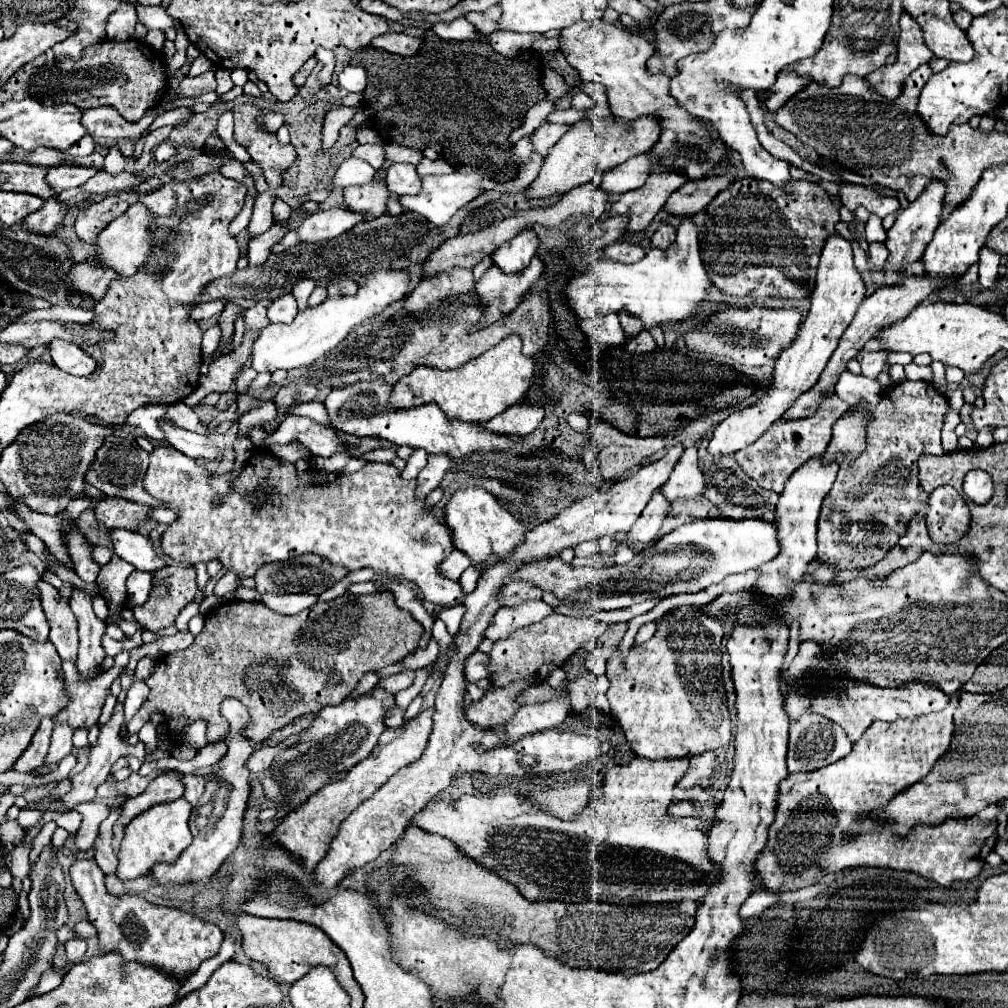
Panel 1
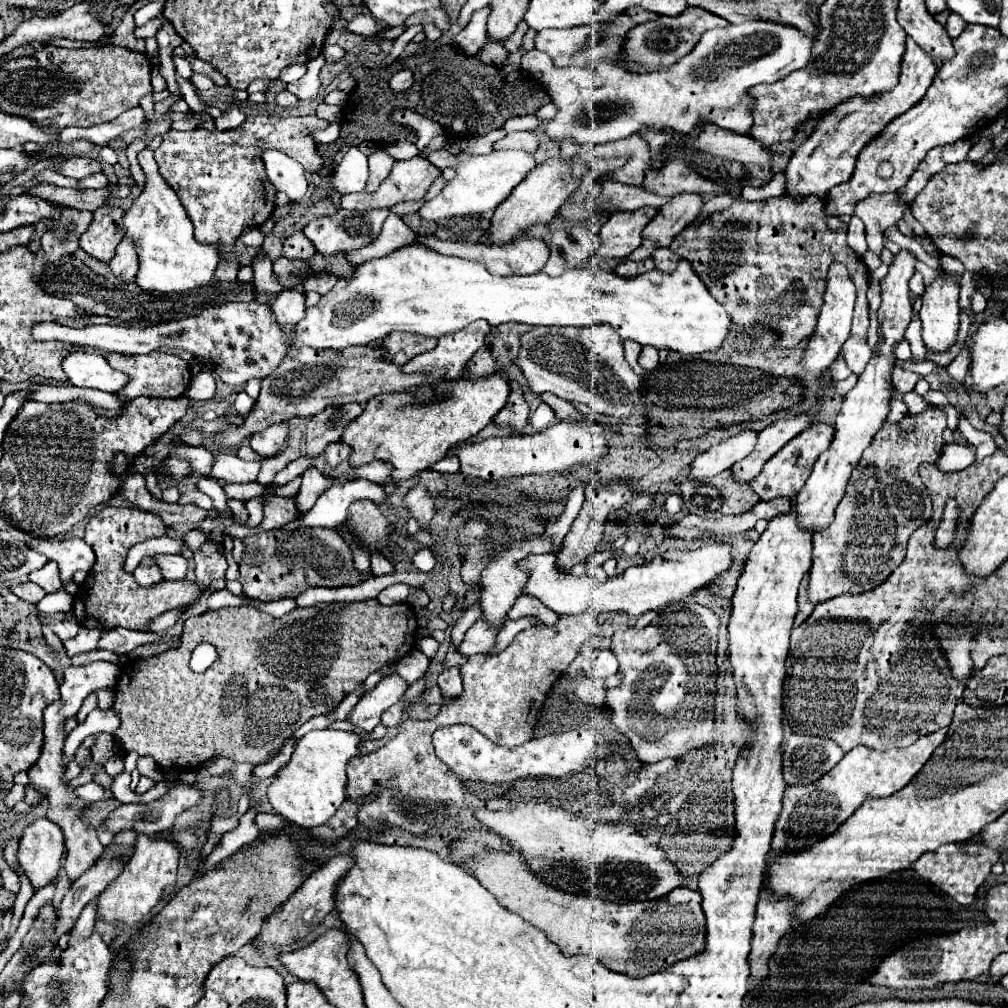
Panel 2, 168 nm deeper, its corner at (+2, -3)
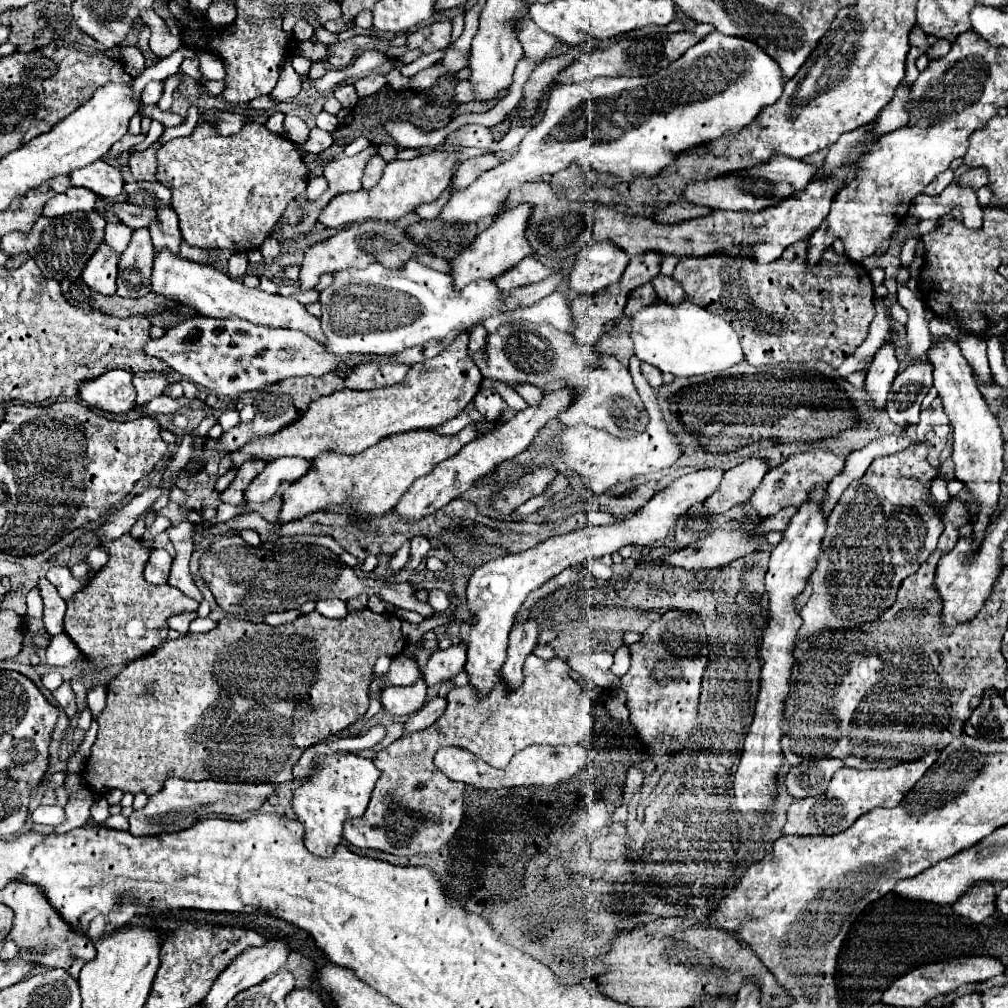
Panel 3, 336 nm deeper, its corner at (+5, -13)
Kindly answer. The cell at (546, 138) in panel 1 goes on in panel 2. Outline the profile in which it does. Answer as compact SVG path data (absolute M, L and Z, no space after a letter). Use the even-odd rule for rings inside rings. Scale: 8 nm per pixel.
M513 132L501 138L497 144L493 144L493 150L525 150L525 152L535 152L539 146L539 134L535 132Z

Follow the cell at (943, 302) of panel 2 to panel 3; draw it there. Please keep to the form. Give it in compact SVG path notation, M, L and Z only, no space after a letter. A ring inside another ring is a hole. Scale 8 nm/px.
M940 338L930 346L926 352L928 362L934 366L934 388L938 390L938 398L942 400L944 412L950 418L950 424L954 428L952 434L952 460L956 464L956 478L966 484L966 488L974 494L974 498L980 504L976 522L974 522L974 542L978 544L984 536L984 530L990 522L990 516L996 510L998 494L1000 494L1000 474L1004 470L1002 462L1002 432L996 422L996 416L988 410L978 384L974 380L974 372L966 358L962 356L958 342L952 342L950 338Z

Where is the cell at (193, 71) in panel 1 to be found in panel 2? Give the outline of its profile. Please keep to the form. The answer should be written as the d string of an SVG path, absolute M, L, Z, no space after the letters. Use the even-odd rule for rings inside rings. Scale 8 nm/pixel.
M173 55L173 62L177 66L177 74L179 76L183 76L185 80L189 80L193 76L193 70L191 70L191 64L189 64L187 58Z

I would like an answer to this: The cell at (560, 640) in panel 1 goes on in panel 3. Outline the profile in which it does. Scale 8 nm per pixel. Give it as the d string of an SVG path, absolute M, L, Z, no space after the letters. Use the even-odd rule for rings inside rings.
M530 654L524 664L524 682L520 688L510 690L506 686L506 680L502 672L498 672L498 682L486 696L478 696L478 690L470 684L466 686L454 686L448 692L448 708L434 722L432 726L404 734L402 738L394 740L388 748L380 750L374 758L376 768L382 772L376 788L370 796L370 804L366 812L360 818L350 818L344 822L344 840L350 846L358 848L376 848L384 850L396 856L410 856L410 854L426 854L440 850L446 846L456 830L460 828L464 806L462 806L462 796L464 796L464 783L451 781L434 766L432 758L434 752L442 746L460 746L466 748L478 756L482 756L488 764L494 764L496 768L504 768L512 756L526 746L532 744L580 744L590 732L592 732L592 708L590 710L578 710L578 698L582 694L580 686L570 678L570 668L564 658L554 656L550 660L542 660L536 654Z

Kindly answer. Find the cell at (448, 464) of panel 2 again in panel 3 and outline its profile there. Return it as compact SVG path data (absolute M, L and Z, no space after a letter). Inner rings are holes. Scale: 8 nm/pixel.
M502 326L498 334L488 336L486 354L488 356L484 358L482 354L470 352L484 378L490 376L492 380L500 380L508 388L518 384L534 384L546 390L550 382L562 380L564 390L574 390L572 404L558 414L558 420L566 426L584 422L616 438L630 438L646 430L648 414L632 384L628 368L614 356L596 356L590 346L576 342L570 334L562 334L552 326Z

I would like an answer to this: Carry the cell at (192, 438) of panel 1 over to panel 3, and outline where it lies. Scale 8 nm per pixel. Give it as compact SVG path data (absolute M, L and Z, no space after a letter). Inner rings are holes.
M278 458L266 466L264 472L260 472L244 490L246 502L266 502L276 492L278 486L284 480L298 480L306 470L310 468L310 462L304 458Z

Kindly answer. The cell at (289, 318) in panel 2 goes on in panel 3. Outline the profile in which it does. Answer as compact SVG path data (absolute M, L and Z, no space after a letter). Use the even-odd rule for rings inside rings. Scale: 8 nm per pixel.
M168 248L154 252L150 290L168 300L186 304L204 316L214 316L214 318L232 318L234 316L234 318L250 320L254 324L300 330L300 332L308 334L310 338L324 342L324 334L320 330L320 320L314 318L312 314L308 314L308 310L294 298L266 294L260 288L246 288L240 280L230 278L228 274L216 270L214 266L182 258L180 254L170 252Z

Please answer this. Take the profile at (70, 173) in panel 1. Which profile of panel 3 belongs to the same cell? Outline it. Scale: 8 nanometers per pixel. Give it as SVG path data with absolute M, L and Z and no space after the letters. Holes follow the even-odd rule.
M98 160L90 166L84 166L82 170L74 170L74 174L70 174L70 184L84 186L100 198L116 198L122 194L124 180L118 168L106 164L104 160Z

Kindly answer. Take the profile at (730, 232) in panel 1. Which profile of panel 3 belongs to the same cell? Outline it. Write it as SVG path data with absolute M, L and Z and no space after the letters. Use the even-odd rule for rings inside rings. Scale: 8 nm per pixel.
M808 238L788 246L784 254L770 262L760 264L750 254L734 256L734 252L750 252L750 246L728 246L722 252L708 254L704 258L684 256L674 268L672 278L684 288L690 302L710 310L720 312L740 336L740 344L746 360L752 366L766 366L776 362L808 362L824 360L832 368L838 368L854 350L864 342L870 322L874 318L874 286L870 274L864 266L850 262L844 254L838 254L832 246L824 250L818 264L808 262Z

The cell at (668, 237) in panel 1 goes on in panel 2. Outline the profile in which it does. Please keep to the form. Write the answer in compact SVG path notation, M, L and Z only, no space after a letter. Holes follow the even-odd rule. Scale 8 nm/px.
M659 248L657 252L653 252L653 260L655 260L655 268L657 270L661 270L661 272L673 272L675 268L677 268L677 264L679 264L679 260L677 260L679 256L675 254L675 252L671 252L669 248Z

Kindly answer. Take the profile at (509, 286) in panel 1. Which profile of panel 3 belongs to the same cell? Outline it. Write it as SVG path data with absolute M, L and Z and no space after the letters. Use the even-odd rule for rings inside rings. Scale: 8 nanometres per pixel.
M468 332L460 334L456 342L452 342L438 356L426 360L418 370L416 364L412 364L406 378L398 384L362 392L342 390L312 402L310 410L302 416L302 422L294 422L294 426L288 426L274 436L248 442L242 446L242 450L238 450L238 454L232 454L232 466L242 466L242 462L252 458L270 462L282 456L300 456L312 460L326 450L338 450L346 454L362 452L390 434L434 428L456 418L474 398L482 382L480 368L468 354L468 338Z

